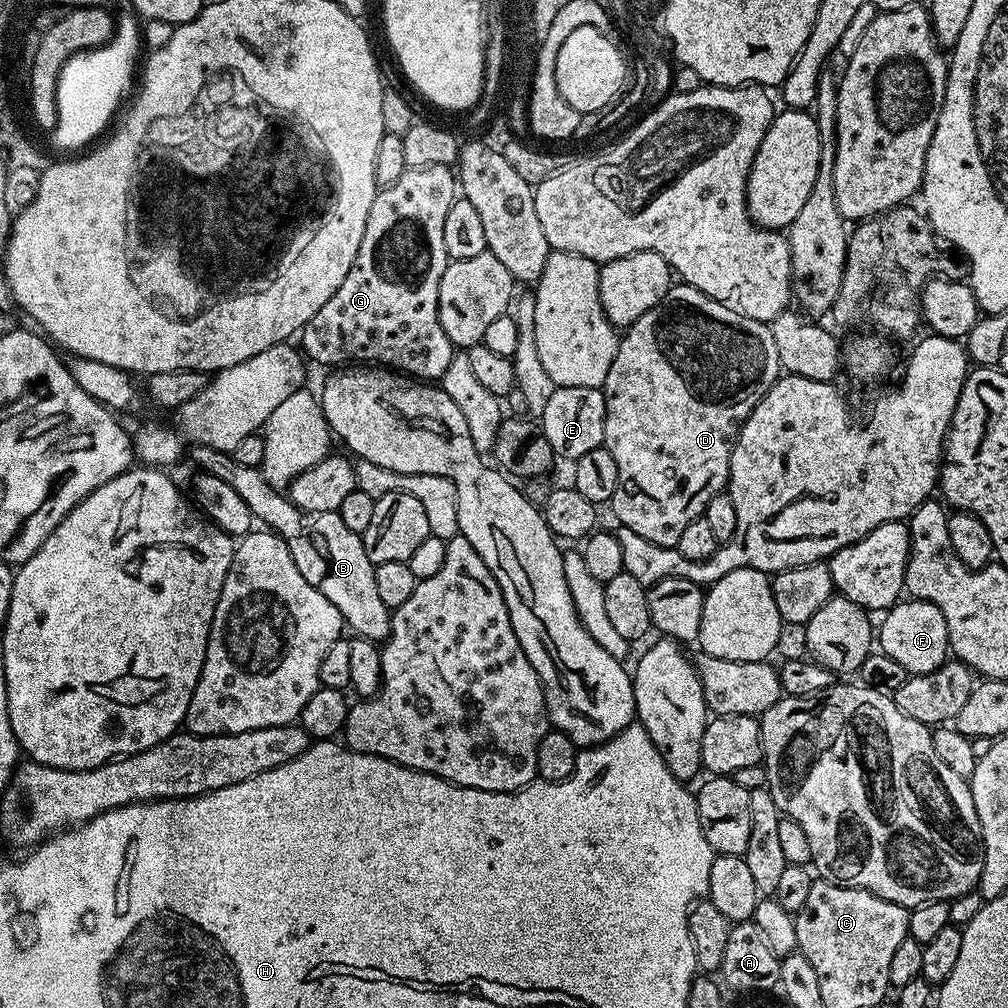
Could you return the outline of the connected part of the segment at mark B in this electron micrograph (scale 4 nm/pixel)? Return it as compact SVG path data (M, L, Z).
M205 444L195 445L191 449L192 460L203 471L222 478L222 482L230 482L234 490L250 506L253 517L260 520L265 529L271 530L280 536L288 544L290 554L294 558L294 566L298 566L298 574L314 586L334 606L338 606L340 615L344 617L345 625L353 628L355 635L362 640L383 642L387 640L392 625L392 612L382 602L374 582L374 570L376 565L370 562L366 554L364 537L361 533L350 530L346 522L342 522L339 512L322 512L311 517L309 524L304 524L305 517L300 509L292 505L283 491L272 488L259 468L250 466L238 466L238 462L232 460L231 455L214 450Z

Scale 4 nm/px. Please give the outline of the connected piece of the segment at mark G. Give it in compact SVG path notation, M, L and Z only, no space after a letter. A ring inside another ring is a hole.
M449 166L409 168L402 174L402 178L398 178L398 182L394 182L394 186L386 186L377 191L374 206L370 206L370 218L366 218L366 234L362 234L362 246L358 246L358 254L354 258L354 266L350 266L350 274L342 278L342 286L334 290L330 302L326 302L326 306L322 306L322 310L318 310L318 314L314 314L314 318L310 318L310 322L305 324L299 333L298 340L301 340L299 343L302 345L303 355L311 363L313 360L316 364L348 366L353 362L363 362L368 366L383 366L385 369L395 370L420 382L436 382L446 374L446 366L450 366L454 355L454 345L450 342L450 338L446 338L446 330L442 330L442 322L438 318L438 290L442 286L442 274L449 261L445 241L446 213L450 211L450 206L457 198L458 176Z

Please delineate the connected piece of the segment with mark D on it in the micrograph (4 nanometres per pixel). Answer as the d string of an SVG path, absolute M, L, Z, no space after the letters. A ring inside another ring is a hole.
M683 282L673 283L664 296L664 301L642 314L638 322L634 322L620 336L618 354L614 354L614 362L610 362L610 374L606 374L606 382L602 389L606 402L606 426L604 427L603 447L610 454L614 454L614 462L618 462L618 490L614 490L610 501L610 509L620 519L623 527L634 530L634 534L642 534L646 542L654 542L663 548L674 548L678 538L690 522L703 517L710 498L714 498L719 492L725 491L729 481L730 458L732 446L740 428L744 425L751 412L762 402L762 398L776 385L780 379L782 369L778 350L774 347L774 334L771 327L765 321L746 318L741 312L730 310L722 302L702 294L702 290L692 288Z

